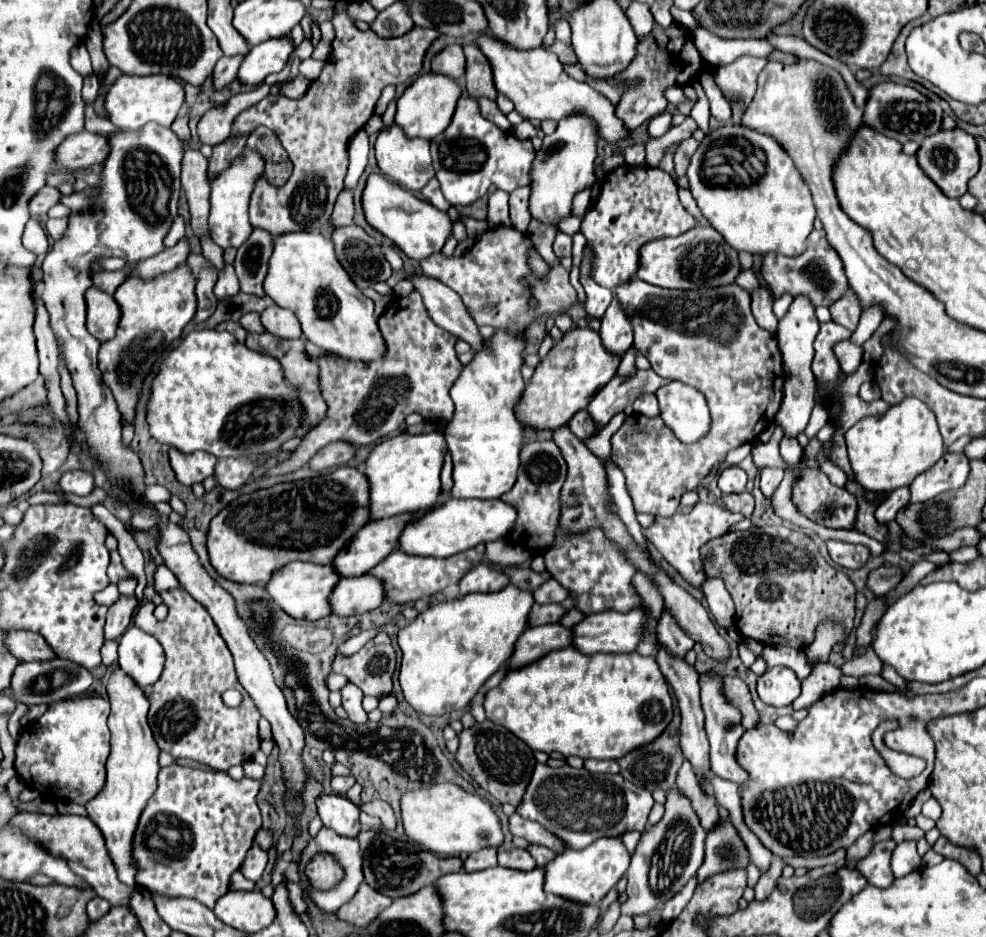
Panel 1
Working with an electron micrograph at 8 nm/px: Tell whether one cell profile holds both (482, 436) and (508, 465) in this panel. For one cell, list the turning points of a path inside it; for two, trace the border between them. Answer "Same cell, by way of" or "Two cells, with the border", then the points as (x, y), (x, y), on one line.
Same cell, by way of (478, 445)

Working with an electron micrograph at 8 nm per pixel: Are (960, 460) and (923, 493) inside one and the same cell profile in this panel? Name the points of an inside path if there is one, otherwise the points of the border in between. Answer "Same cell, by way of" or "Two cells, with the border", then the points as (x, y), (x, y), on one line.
Same cell, by way of (928, 486)

